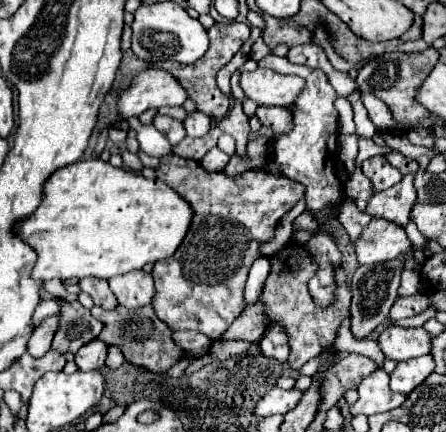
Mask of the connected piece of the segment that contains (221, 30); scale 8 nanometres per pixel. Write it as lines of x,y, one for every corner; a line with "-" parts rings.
215,22
209,30
209,50
193,64
179,64
179,62
151,62
149,68
159,68
159,70
165,70
165,72
171,72
171,76
175,76
183,88
187,88
187,94
189,98
197,104
197,110
205,112
207,116
211,118
223,118
229,110
229,98
217,88
217,82
215,82
215,74
219,68
223,68
237,52
239,48
243,46
243,42
249,38
251,30
247,24
241,24
241,22

